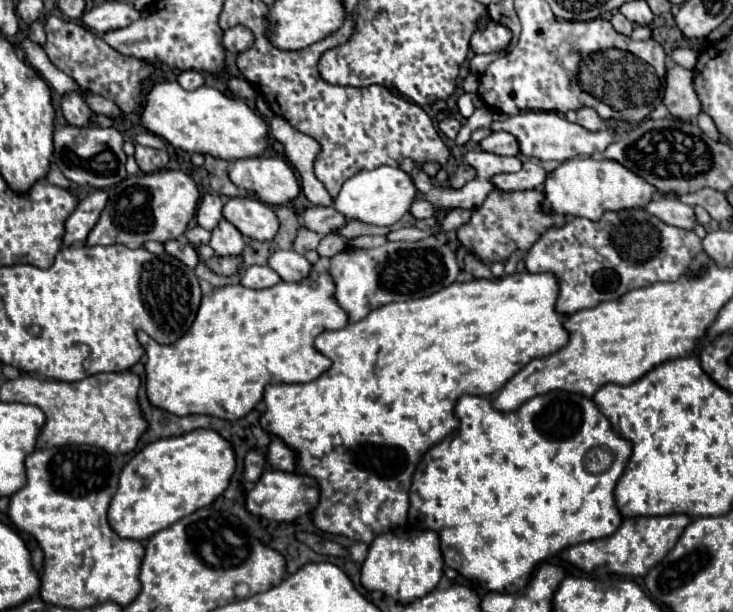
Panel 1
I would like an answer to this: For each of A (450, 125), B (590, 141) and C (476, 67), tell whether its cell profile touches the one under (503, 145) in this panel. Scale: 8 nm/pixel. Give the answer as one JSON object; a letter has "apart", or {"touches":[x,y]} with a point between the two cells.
{"A":"apart","B":{"touches":[512,136]},"C":"apart"}

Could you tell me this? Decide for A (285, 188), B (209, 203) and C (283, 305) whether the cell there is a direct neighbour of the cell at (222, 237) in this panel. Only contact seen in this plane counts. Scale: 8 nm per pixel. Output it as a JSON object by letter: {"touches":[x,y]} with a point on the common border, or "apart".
{"A":"apart","B":{"touches":[216,225]},"C":"apart"}

